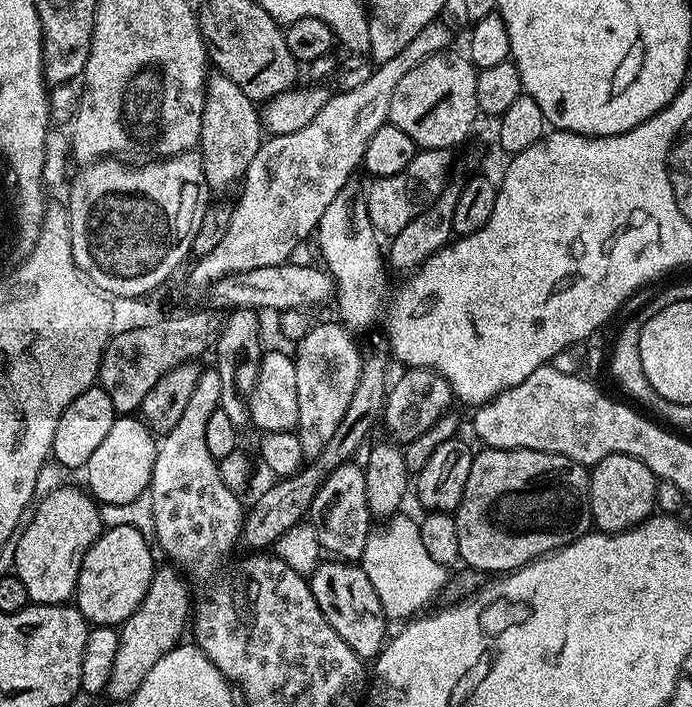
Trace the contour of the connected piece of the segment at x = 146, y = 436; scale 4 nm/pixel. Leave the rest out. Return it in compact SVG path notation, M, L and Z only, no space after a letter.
M117 415L114 426L110 426L106 438L102 438L94 454L90 454L90 462L86 462L82 469L92 499L101 505L126 504L147 493L148 483L152 481L157 443L157 437L144 425L139 415Z

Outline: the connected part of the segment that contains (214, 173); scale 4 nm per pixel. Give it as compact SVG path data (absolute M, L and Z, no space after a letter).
M213 71L204 86L204 109L198 151L204 161L204 173L209 189L213 193L235 189L243 181L254 154L258 154L262 143L261 113L257 105L230 78Z

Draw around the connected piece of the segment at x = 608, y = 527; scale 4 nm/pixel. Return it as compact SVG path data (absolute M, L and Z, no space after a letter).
M611 452L591 469L588 482L592 523L602 532L624 532L653 515L658 477L643 462L626 454Z

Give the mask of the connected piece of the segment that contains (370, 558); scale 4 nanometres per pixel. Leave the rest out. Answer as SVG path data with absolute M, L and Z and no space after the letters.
M404 515L387 517L381 523L384 525L381 528L379 525L378 530L368 537L366 550L358 561L366 578L370 578L370 586L374 586L374 594L378 594L378 602L382 602L385 617L392 622L407 621L427 609L427 604L443 590L449 572L445 565L434 562L426 546L422 546L419 523Z

